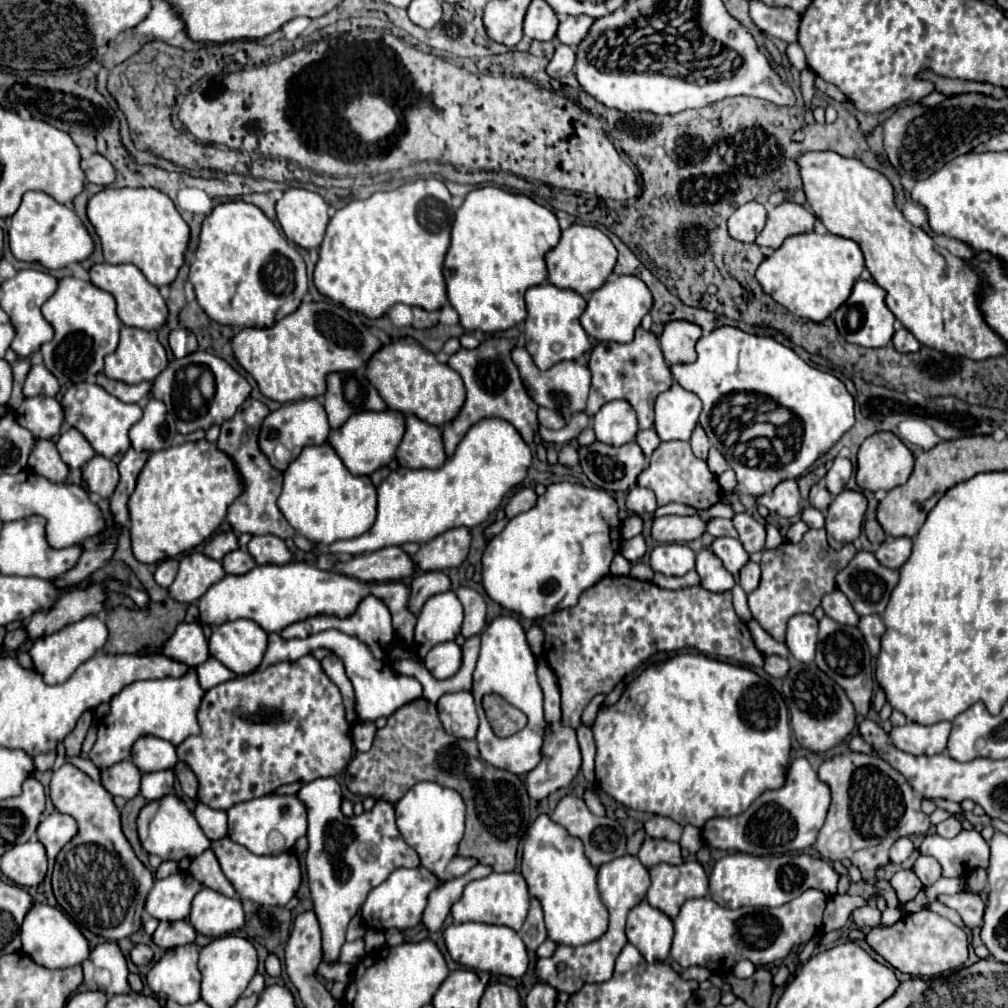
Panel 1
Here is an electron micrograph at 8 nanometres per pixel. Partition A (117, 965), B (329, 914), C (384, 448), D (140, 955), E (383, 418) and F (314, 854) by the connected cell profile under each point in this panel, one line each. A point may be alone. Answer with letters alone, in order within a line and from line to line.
A
B F
C E
D

